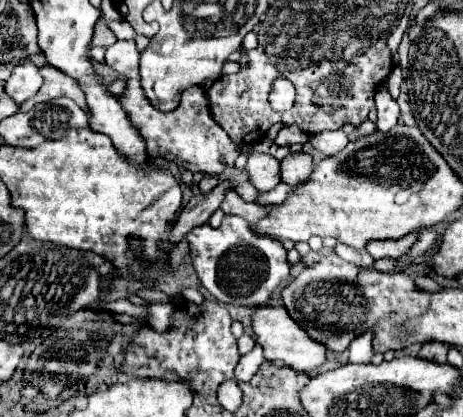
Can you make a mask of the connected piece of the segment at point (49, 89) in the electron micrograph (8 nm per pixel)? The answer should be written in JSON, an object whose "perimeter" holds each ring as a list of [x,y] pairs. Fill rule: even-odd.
{"perimeter":[[[42,66],[42,68],[40,68],[40,74],[42,74],[42,78],[44,78],[44,84],[42,84],[42,88],[38,90],[36,96],[32,96],[30,100],[26,100],[26,102],[20,104],[20,110],[22,110],[22,112],[28,112],[28,108],[34,108],[34,104],[50,102],[50,100],[60,98],[60,96],[72,98],[80,108],[86,106],[86,96],[82,94],[80,86],[78,86],[70,76],[58,72],[58,70],[52,68],[52,66]]]}

